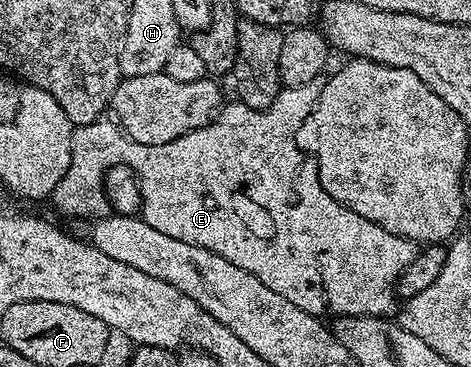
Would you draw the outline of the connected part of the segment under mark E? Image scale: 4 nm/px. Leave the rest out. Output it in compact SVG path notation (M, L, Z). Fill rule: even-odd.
M319 80L302 87L281 88L274 103L265 109L252 109L239 99L233 100L233 105L225 104L206 127L190 131L170 143L146 145L130 140L108 119L75 126L71 135L70 167L55 187L51 204L74 219L93 221L109 216L111 205L105 191L105 176L116 164L128 165L140 180L139 216L154 227L154 231L222 255L307 313L388 317L391 309L393 312L398 305L396 280L414 263L418 245L404 237L390 235L390 231L378 227L378 223L362 219L362 215L326 195L318 179L315 156L308 154L307 157L296 142L296 132L307 117L309 120L313 116L321 88Z

